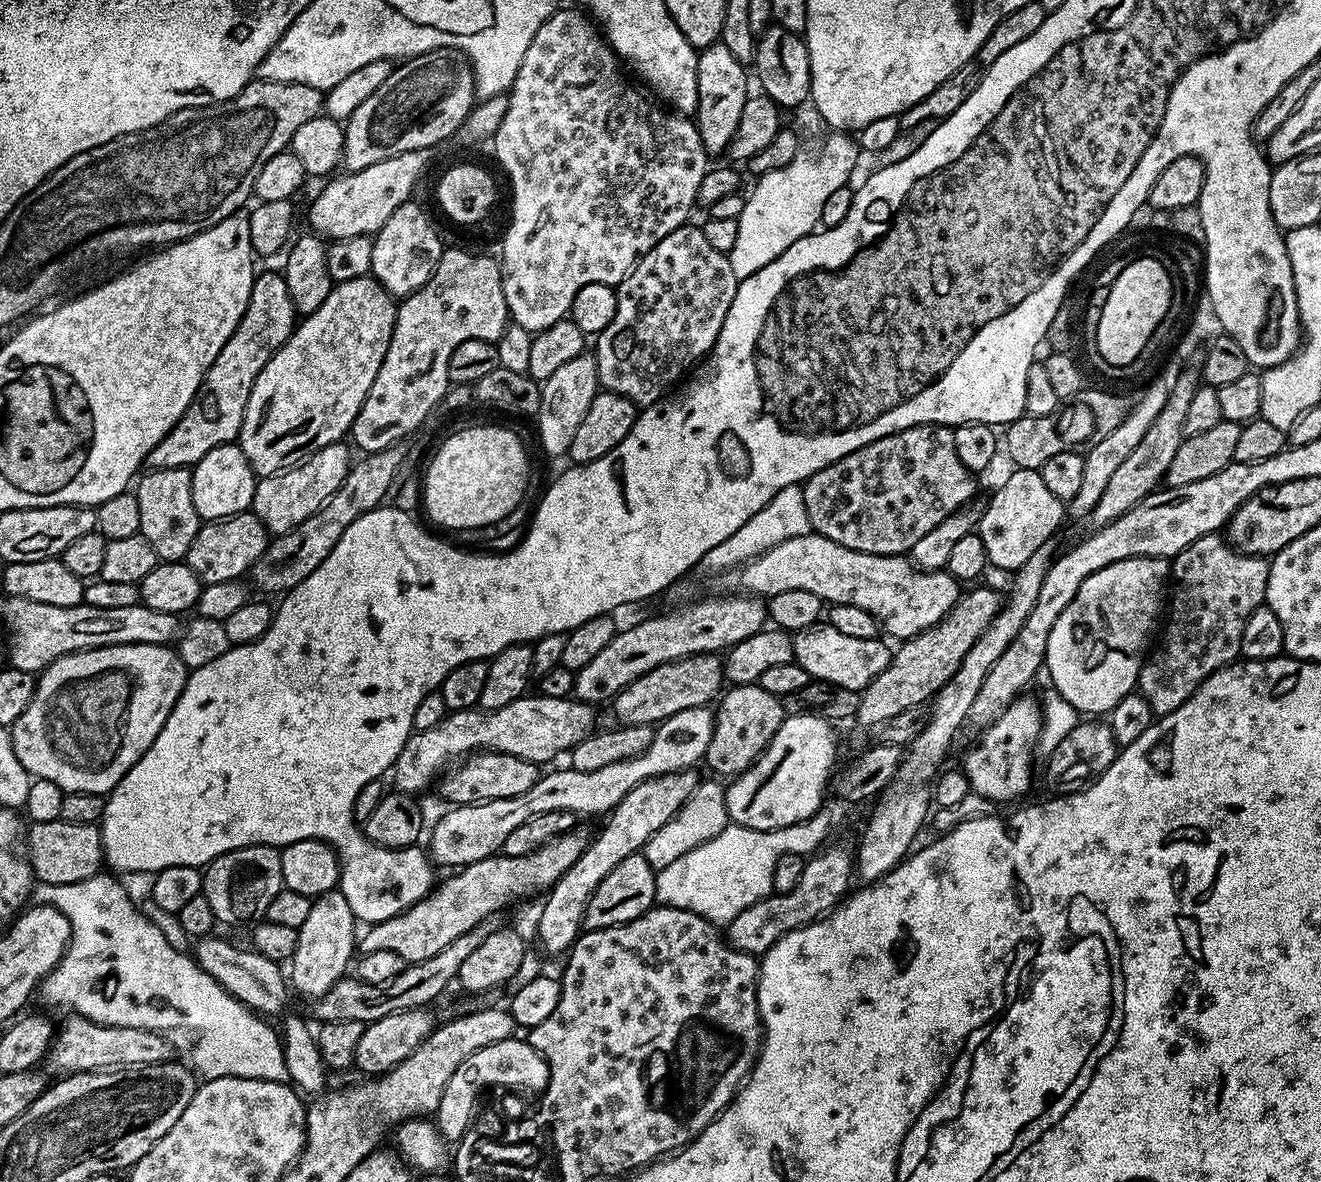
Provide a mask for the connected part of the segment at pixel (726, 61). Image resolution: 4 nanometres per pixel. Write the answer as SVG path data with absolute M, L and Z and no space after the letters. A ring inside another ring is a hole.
M717 42L703 49L697 58L697 106L694 123L710 154L723 153L740 121L742 106L748 101L748 76L744 73L745 65L722 42Z

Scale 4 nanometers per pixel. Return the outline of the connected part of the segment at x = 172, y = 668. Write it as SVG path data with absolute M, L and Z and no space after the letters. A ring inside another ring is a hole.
M115 644L114 646L102 646L101 648L66 654L62 658L50 662L50 666L46 666L43 672L36 676L36 689L34 690L34 698L30 698L30 706L26 706L26 710L22 710L20 717L11 724L14 754L18 754L22 766L26 766L26 770L33 778L54 782L54 786L61 788L65 794L70 792L107 794L142 758L142 754L151 746L154 738L158 738L170 710L182 694L184 683L188 681L189 671L190 669L183 664L179 651L162 644Z

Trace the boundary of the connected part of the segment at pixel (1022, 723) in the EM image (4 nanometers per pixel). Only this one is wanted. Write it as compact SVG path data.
M1029 694L1016 697L1000 717L979 733L980 741L964 756L962 771L971 791L984 800L1004 804L1016 800L1032 788L1032 759L1038 756L1040 732L1044 728L1044 710L1039 699Z

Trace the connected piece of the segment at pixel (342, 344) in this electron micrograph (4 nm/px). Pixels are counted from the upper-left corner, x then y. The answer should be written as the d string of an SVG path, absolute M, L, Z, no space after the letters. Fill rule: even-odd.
M369 274L367 276L359 276L353 280L339 281L339 283L333 287L332 293L326 298L326 302L322 302L322 306L318 306L318 310L307 313L307 315L295 325L291 338L289 338L282 347L277 348L276 351L273 352L271 358L266 362L266 366L262 366L262 370L250 390L250 398L246 402L246 410L242 418L238 443L240 449L246 454L252 471L256 473L257 477L273 476L276 472L283 472L284 469L299 464L305 454L317 452L318 449L324 448L328 444L343 441L345 437L349 435L352 423L356 421L358 410L362 406L362 402L368 396L374 378L378 374L378 370L384 361L384 355L386 354L388 343L392 337L392 327L396 321L396 309L397 305L394 303L393 297L389 296L387 290Z

